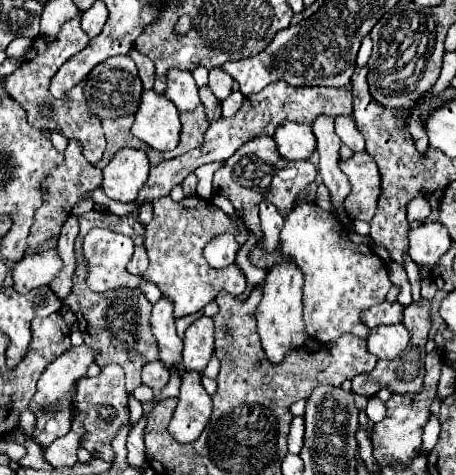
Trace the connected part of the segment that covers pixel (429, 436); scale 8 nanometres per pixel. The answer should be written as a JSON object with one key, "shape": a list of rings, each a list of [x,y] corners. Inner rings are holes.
{"shape":[[[430,417],[430,421],[424,427],[424,443],[422,443],[422,453],[428,453],[430,447],[434,447],[434,441],[438,441],[440,435],[440,421],[436,417]]]}

